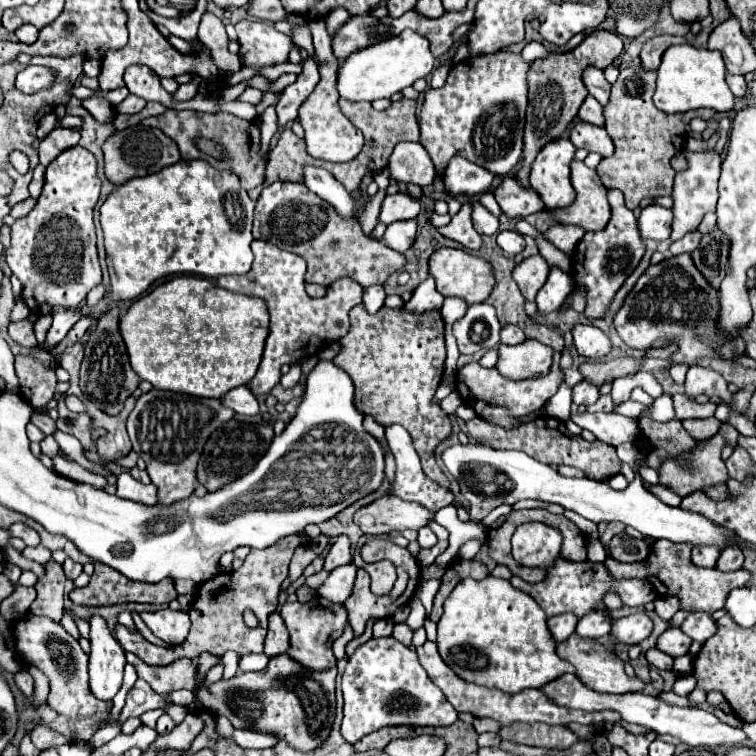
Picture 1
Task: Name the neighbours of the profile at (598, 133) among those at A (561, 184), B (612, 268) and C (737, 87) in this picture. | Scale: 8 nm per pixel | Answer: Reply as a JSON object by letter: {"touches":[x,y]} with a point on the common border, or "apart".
{"A":{"touches":[572,143]},"B":"apart","C":"apart"}

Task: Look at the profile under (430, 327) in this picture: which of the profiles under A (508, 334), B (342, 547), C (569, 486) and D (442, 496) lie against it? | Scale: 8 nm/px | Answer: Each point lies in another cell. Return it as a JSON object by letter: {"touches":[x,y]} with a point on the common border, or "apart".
{"A":"apart","B":"apart","C":{"touches":[445,471]},"D":{"touches":[418,456]}}

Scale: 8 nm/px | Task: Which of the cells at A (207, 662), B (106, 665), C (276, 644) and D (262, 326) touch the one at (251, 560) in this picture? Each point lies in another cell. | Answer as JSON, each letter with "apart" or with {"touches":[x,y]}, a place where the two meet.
{"A":{"touches":[208,652]},"B":{"touches":[121,645]},"C":{"touches":[267,630]},"D":"apart"}

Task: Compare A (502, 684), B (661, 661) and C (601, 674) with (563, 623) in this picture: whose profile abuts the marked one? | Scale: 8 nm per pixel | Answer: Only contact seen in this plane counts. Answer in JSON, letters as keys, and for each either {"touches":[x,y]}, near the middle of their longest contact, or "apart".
{"A":{"touches":[550,631]},"B":"apart","C":{"touches":[566,637]}}

